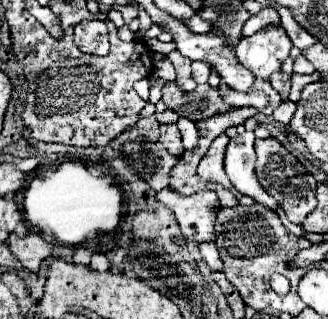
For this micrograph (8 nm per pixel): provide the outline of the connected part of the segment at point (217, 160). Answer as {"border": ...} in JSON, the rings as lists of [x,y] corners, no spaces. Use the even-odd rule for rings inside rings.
{"border":[[[226,134],[218,136],[208,154],[202,158],[200,166],[198,166],[198,176],[202,180],[210,180],[210,182],[218,182],[222,184],[224,188],[231,190],[232,193],[237,197],[239,204],[243,206],[250,206],[255,203],[255,201],[243,194],[240,194],[230,183],[226,172],[224,172],[224,152],[226,152],[226,147],[228,145],[230,138]]]}

